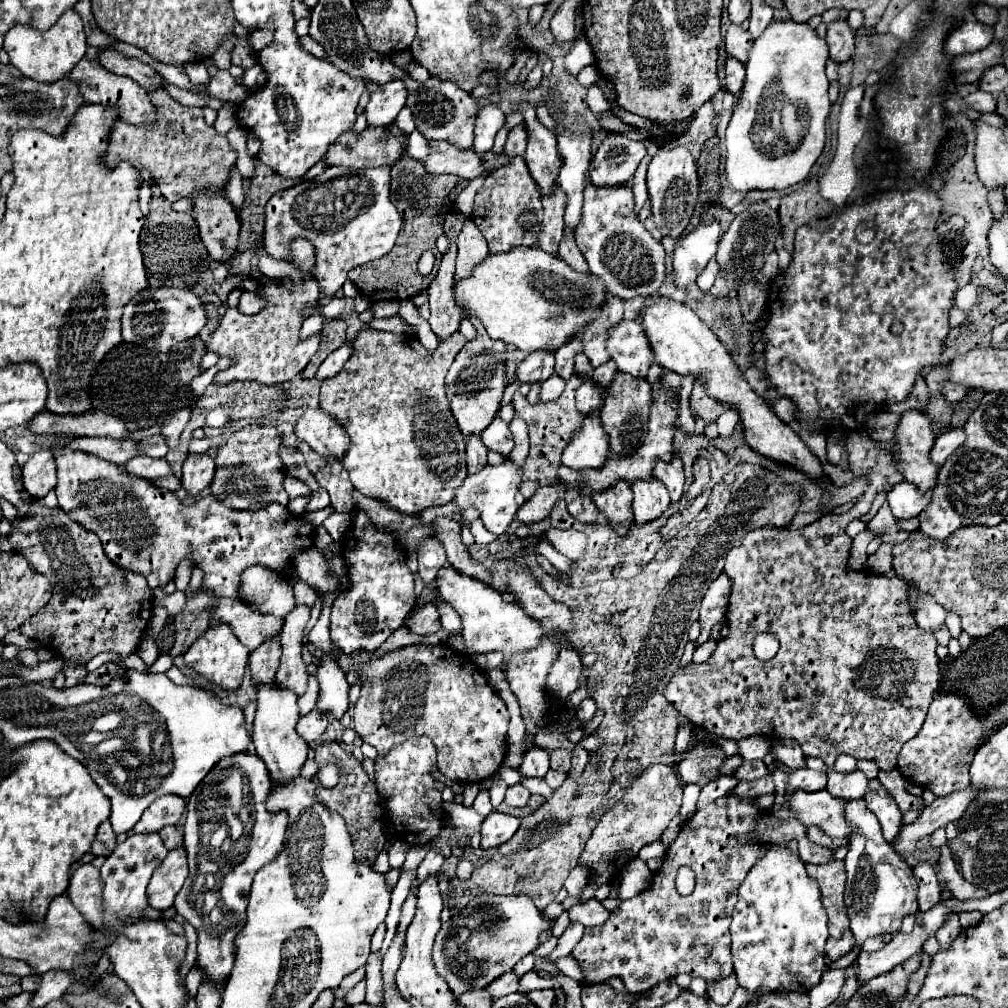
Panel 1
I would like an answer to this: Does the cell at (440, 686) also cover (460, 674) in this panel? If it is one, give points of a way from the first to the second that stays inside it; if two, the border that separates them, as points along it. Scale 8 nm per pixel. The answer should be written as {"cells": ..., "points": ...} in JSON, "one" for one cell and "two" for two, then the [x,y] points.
{"cells":"one","points":[[446,676]]}

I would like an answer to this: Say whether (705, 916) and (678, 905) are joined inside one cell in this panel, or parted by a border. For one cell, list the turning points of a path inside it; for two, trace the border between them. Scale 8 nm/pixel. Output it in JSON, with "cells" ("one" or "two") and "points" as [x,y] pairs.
{"cells":"one","points":[[692,913]]}

